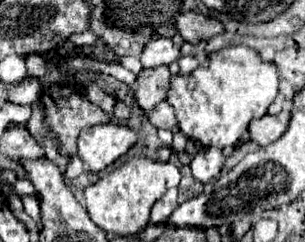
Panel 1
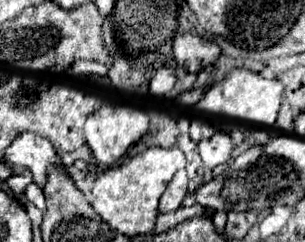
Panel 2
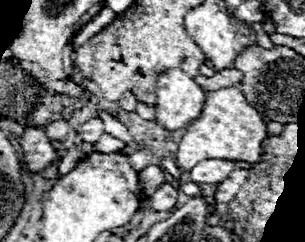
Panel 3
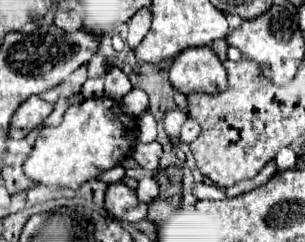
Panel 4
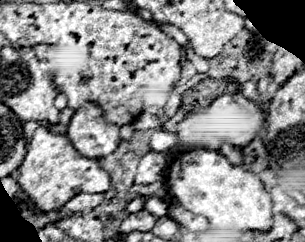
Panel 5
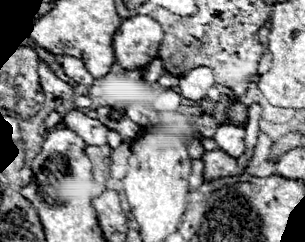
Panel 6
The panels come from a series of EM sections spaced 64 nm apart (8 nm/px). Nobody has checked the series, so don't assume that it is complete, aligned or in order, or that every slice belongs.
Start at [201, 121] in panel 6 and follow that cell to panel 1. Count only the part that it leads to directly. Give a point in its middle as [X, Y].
[149, 89]

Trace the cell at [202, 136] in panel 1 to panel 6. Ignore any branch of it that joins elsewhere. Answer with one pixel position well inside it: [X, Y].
[155, 182]

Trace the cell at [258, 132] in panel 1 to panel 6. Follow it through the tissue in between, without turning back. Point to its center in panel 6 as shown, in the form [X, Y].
[112, 222]

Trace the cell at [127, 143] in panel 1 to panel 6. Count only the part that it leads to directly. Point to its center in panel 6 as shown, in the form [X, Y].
[138, 40]

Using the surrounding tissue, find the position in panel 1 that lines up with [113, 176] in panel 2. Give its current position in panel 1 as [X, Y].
[106, 186]

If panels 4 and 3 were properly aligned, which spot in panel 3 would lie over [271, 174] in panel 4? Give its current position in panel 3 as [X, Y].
[96, 13]

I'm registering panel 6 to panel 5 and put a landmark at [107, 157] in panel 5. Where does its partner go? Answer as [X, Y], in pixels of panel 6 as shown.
[129, 65]

